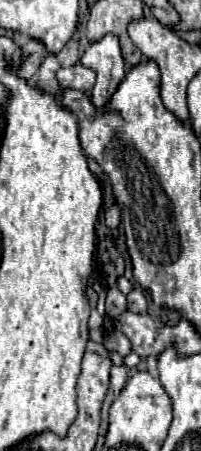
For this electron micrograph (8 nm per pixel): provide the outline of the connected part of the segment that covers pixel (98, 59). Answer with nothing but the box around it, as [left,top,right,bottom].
[80,34,126,108]

